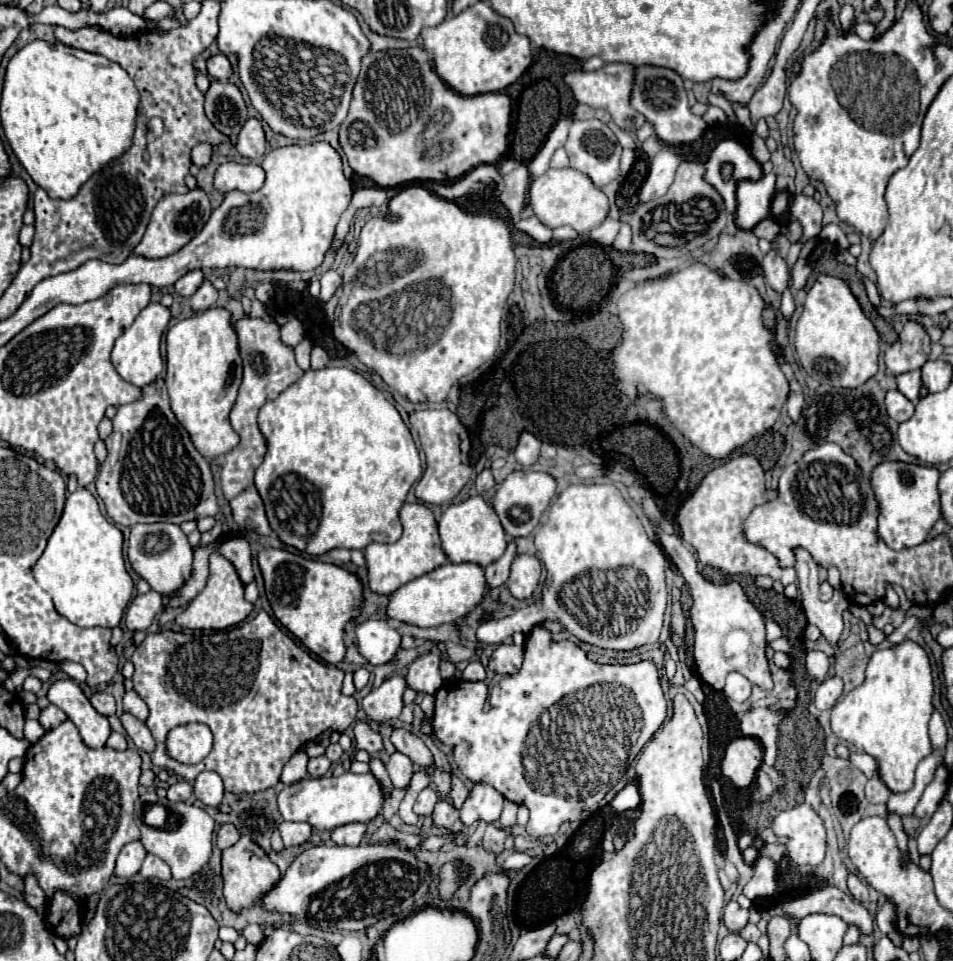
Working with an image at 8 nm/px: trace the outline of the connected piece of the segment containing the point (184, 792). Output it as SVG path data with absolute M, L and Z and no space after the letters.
M186 780L176 782L168 788L168 800L170 802L186 802L190 796L192 796L192 786Z

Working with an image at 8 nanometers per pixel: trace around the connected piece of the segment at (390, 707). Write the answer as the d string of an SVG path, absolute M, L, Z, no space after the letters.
M392 676L382 682L380 688L372 690L362 700L362 710L370 722L382 724L392 718L398 718L402 712L402 694L406 690L406 680L400 676Z

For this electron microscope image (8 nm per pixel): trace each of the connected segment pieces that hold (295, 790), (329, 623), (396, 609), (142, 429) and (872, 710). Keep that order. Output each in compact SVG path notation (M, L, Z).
M344 772L342 776L322 776L322 778L304 778L290 786L284 786L278 794L278 808L284 820L290 822L308 822L316 830L334 830L352 822L370 822L382 808L384 794L378 780L368 774Z
M282 548L260 550L258 566L264 576L266 598L278 622L318 658L328 664L340 664L346 656L346 646L342 642L344 626L348 620L358 616L362 606L360 580L340 566L320 560L306 560Z
M446 562L444 566L410 580L408 584L400 586L396 592L388 596L388 618L400 620L404 624L414 624L420 628L450 624L462 616L466 616L474 606L478 606L486 596L486 582L484 570L476 564L452 564Z
M156 380L144 386L142 392L142 400L118 408L114 430L104 440L108 458L100 464L96 490L110 518L120 520L118 524L122 526L134 526L140 522L182 524L186 520L216 516L218 502L210 464L194 448L184 426L178 424L164 382Z
M906 640L890 650L876 650L866 668L866 680L832 708L832 732L876 760L880 780L890 792L910 790L916 764L934 750L928 738L932 692L930 658L916 642Z

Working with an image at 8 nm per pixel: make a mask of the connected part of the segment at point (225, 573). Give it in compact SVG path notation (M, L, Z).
M214 550L210 554L210 574L204 590L188 604L188 608L184 608L176 616L176 624L192 630L224 630L240 624L250 612L252 612L252 604L244 600L244 586L238 580L234 566L218 550Z

